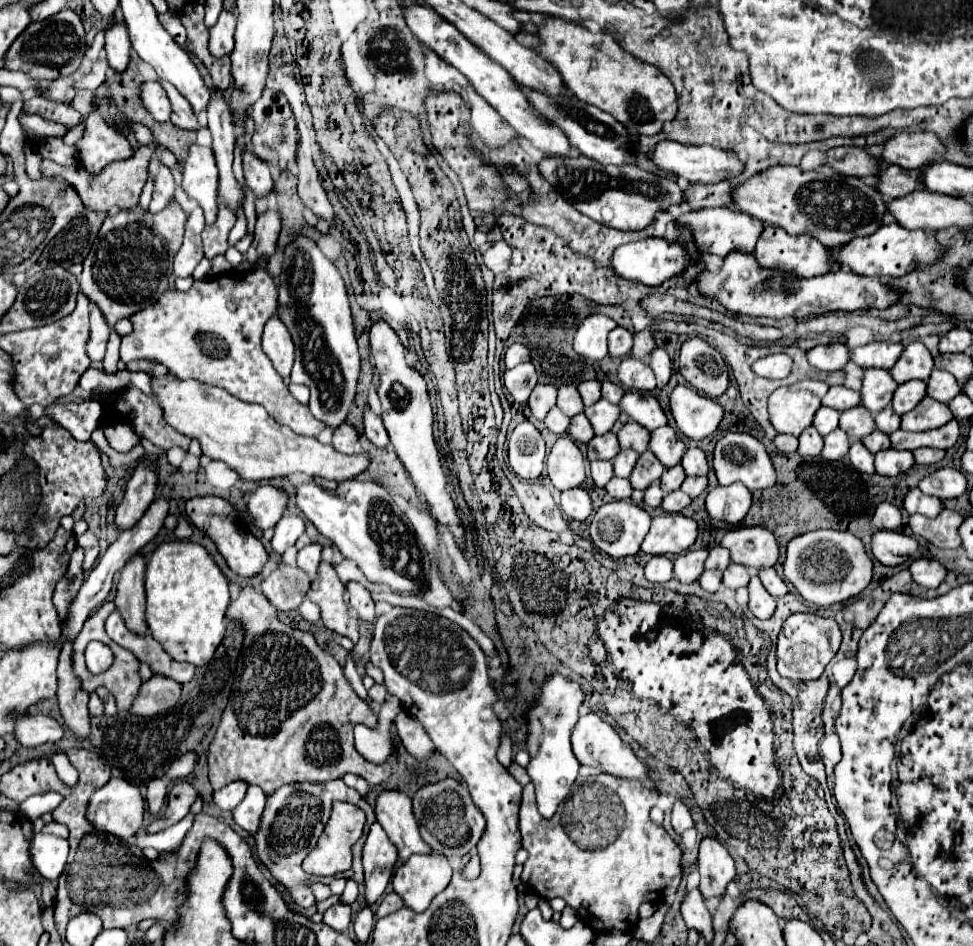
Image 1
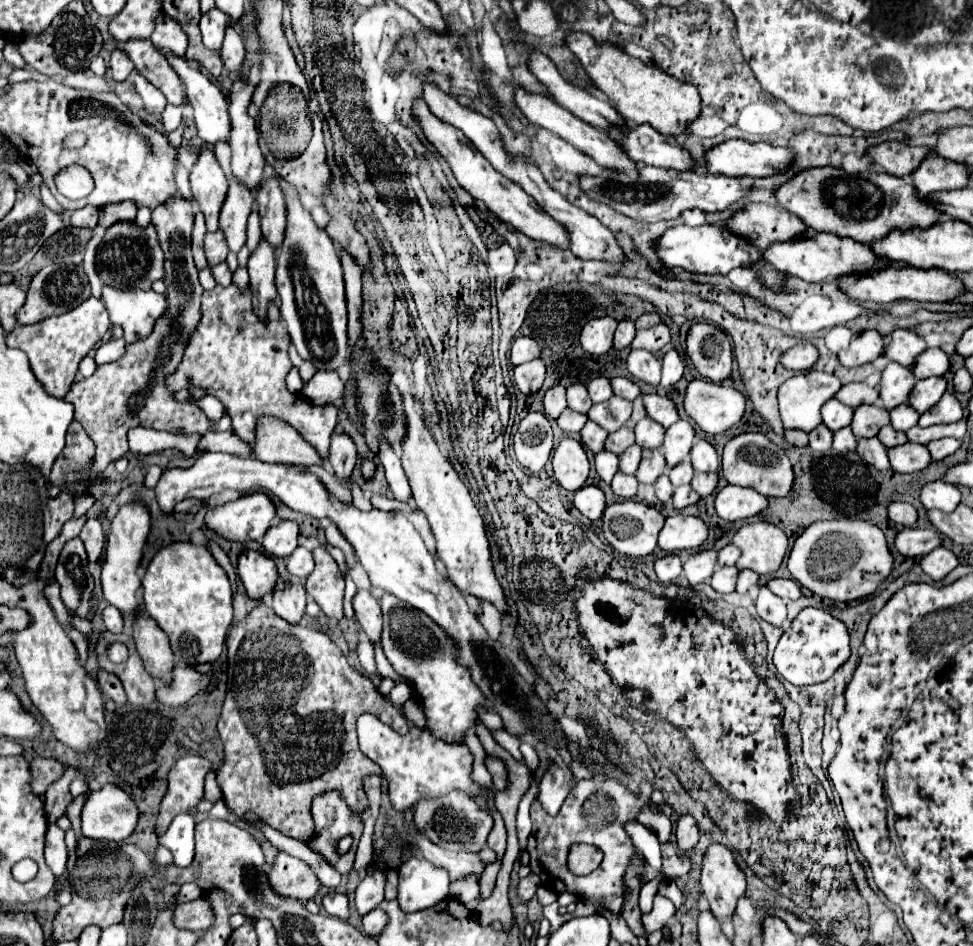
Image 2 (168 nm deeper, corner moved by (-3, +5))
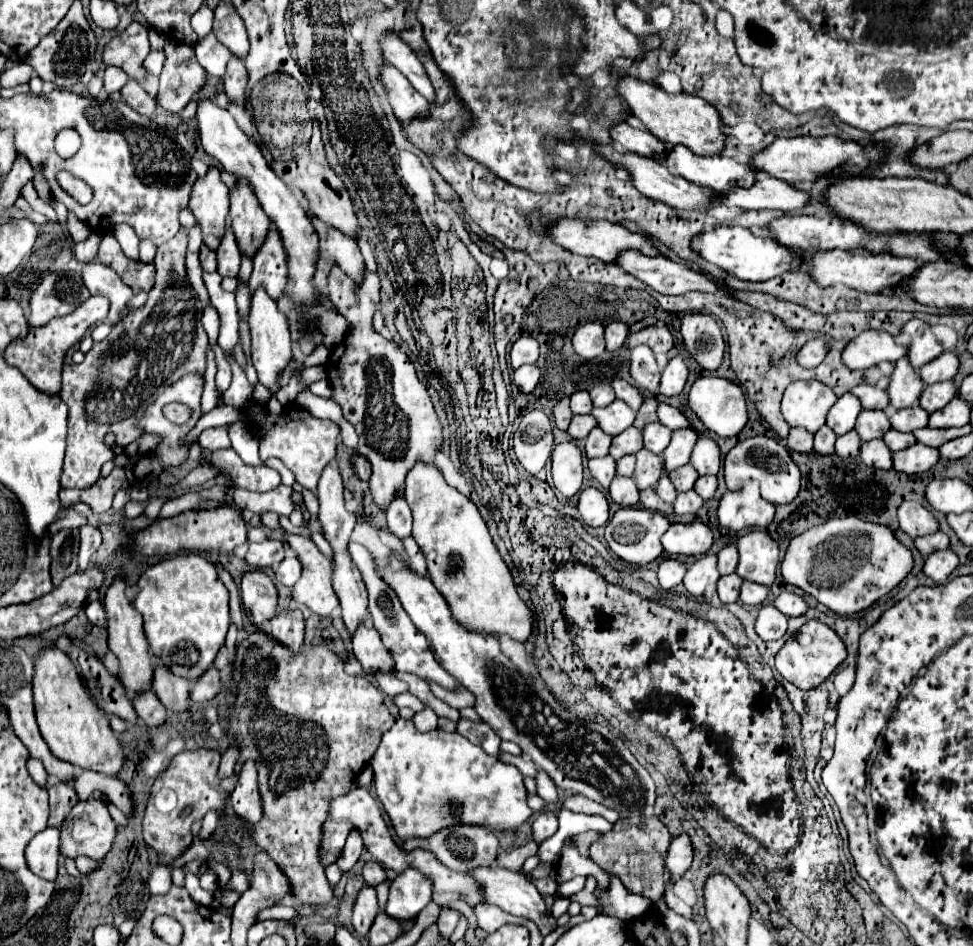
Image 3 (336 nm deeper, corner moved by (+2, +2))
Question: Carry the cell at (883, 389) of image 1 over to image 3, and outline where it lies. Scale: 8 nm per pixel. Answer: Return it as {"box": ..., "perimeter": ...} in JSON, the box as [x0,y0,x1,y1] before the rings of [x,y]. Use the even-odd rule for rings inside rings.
{"box":[887,357,925,409],"perimeter":[[[907,357],[899,359],[887,389],[891,399],[891,409],[905,409],[905,407],[917,405],[923,389],[925,389],[925,383],[919,379],[917,369],[911,367]]]}

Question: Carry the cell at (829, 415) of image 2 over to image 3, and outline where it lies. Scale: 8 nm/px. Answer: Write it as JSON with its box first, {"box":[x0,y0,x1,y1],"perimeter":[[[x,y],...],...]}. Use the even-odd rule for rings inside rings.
{"box":[827,393,863,435],"perimeter":[[[845,393],[843,397],[837,399],[837,403],[831,407],[829,415],[827,415],[827,425],[837,433],[843,435],[847,431],[851,431],[855,427],[855,419],[857,415],[863,411],[859,399],[855,395]]]}

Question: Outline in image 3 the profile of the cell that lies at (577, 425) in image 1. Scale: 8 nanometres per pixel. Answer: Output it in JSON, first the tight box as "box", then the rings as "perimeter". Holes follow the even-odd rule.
{"box":[585,427,611,457],"perimeter":[[[595,427],[589,435],[587,435],[587,441],[585,441],[585,451],[587,451],[587,457],[605,457],[609,455],[609,447],[611,447],[611,435],[603,433],[599,427]]]}

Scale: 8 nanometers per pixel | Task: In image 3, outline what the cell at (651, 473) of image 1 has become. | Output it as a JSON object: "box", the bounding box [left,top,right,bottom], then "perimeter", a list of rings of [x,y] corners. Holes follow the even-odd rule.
{"box":[635,449,663,489],"perimeter":[[[647,449],[637,453],[637,467],[635,467],[635,483],[639,489],[651,489],[657,485],[659,477],[663,475],[663,457],[655,455]]]}

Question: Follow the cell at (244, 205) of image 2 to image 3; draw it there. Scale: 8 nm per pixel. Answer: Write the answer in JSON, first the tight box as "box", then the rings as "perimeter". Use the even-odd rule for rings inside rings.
{"box":[217,227,241,277],"perimeter":[[[227,227],[225,237],[217,249],[217,273],[221,277],[237,277],[239,273],[239,265],[241,265],[241,251],[237,247],[235,235],[231,231],[231,227]]]}

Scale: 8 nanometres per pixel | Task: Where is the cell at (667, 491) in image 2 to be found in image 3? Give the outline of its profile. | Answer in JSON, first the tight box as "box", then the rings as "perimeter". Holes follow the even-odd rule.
{"box":[655,473,677,503],"perimeter":[[[663,473],[663,475],[661,475],[661,479],[659,479],[659,483],[657,483],[655,491],[657,491],[657,495],[659,495],[665,503],[673,503],[673,501],[677,499],[677,491],[675,491],[673,483],[669,481],[667,473]]]}

